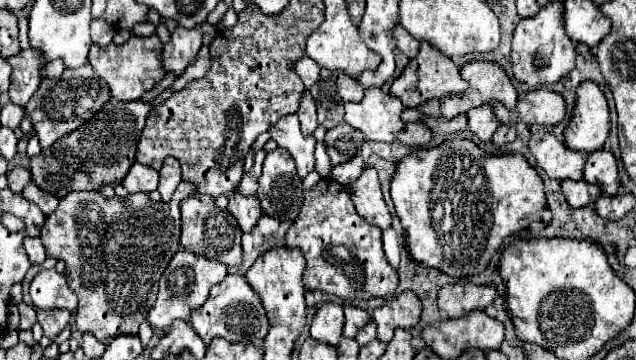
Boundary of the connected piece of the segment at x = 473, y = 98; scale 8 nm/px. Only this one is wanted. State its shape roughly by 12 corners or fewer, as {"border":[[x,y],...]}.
{"border":[[467,62],[469,88],[441,98],[441,114],[453,118],[485,102],[517,104],[507,72],[493,62]]}

